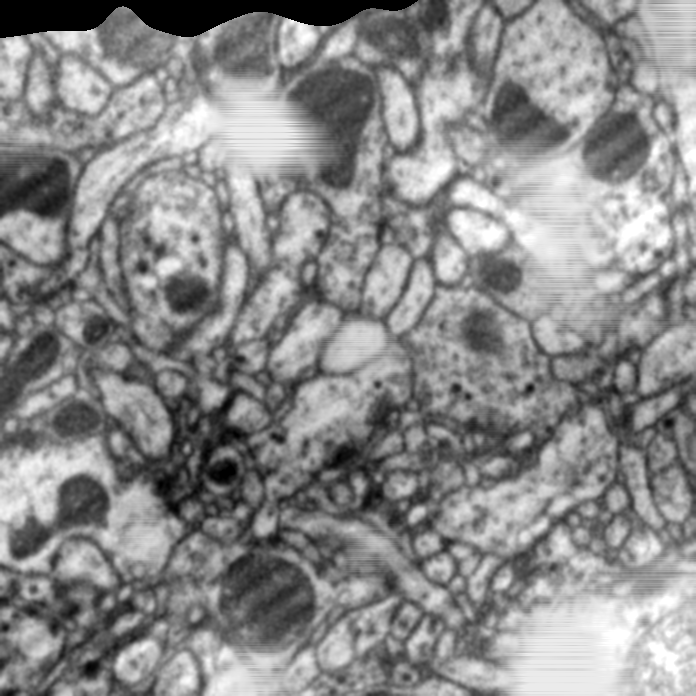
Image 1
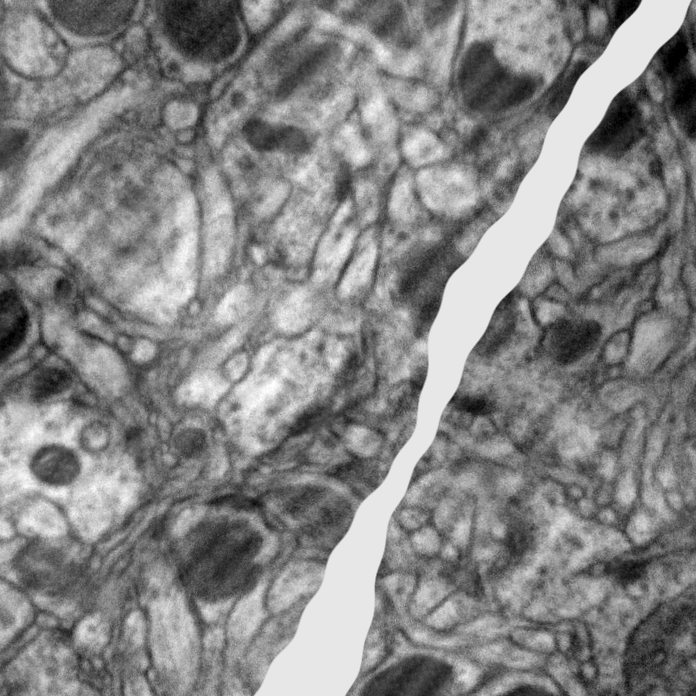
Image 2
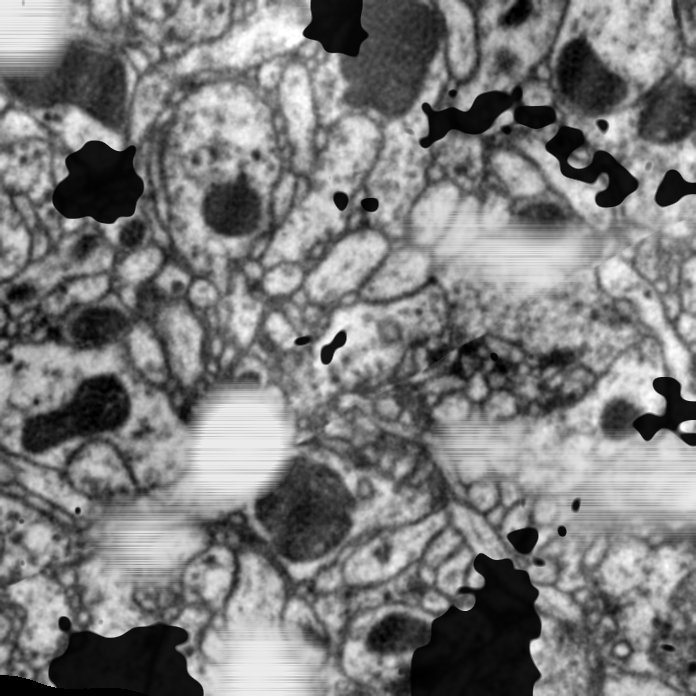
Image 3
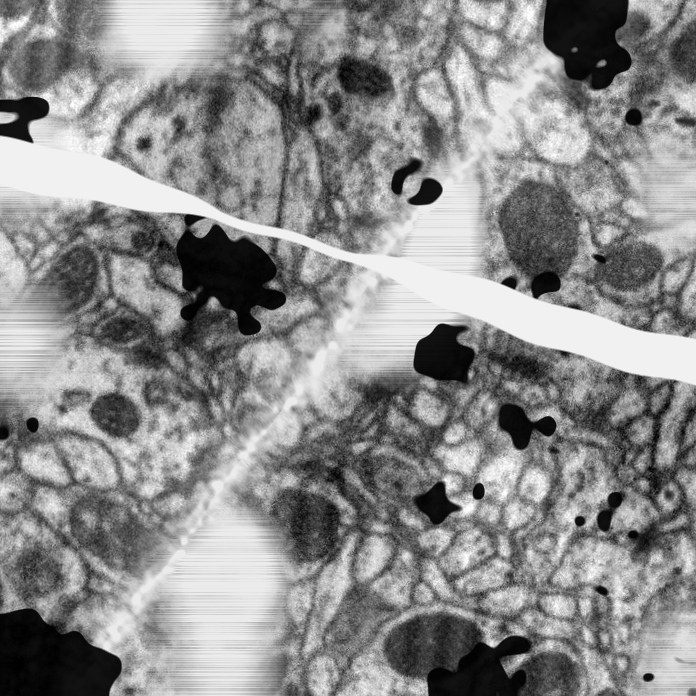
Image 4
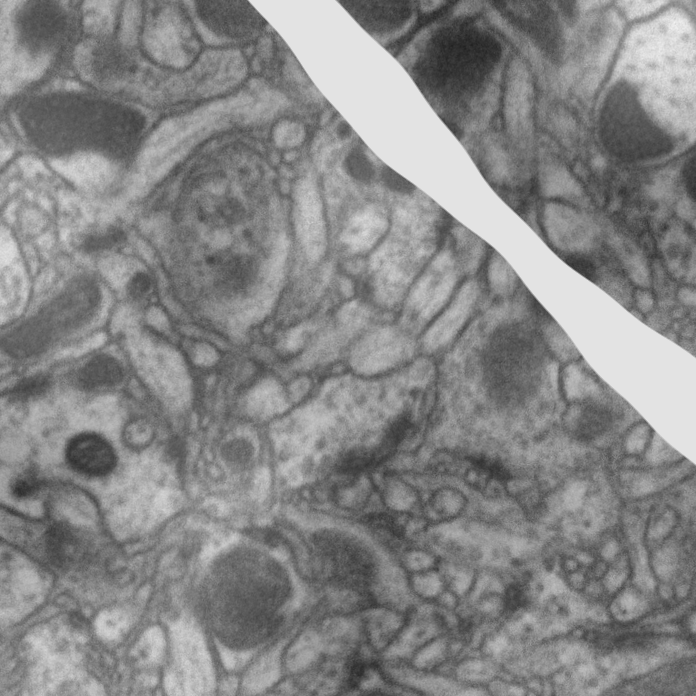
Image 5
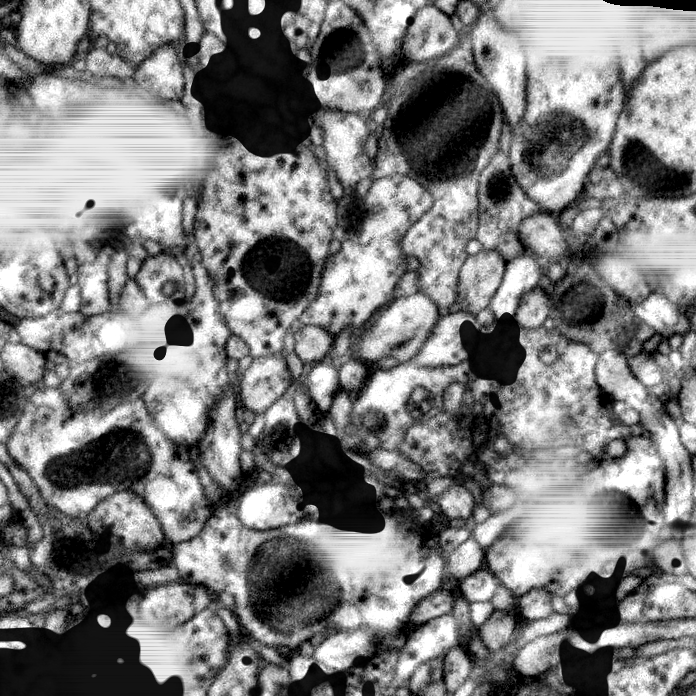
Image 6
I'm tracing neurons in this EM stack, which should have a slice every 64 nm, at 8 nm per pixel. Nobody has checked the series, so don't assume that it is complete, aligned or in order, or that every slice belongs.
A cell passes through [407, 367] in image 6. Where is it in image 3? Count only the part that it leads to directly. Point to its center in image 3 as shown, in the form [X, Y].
[353, 355]

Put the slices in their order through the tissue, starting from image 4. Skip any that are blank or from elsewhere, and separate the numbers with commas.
4, 2, 5, 1, 3, 6

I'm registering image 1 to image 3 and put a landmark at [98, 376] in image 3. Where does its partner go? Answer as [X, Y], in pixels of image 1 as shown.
[74, 476]

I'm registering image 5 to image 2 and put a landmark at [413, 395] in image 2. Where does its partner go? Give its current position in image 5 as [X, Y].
[453, 463]

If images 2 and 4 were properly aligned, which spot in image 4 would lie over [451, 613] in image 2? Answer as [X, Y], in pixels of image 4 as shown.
[485, 578]

